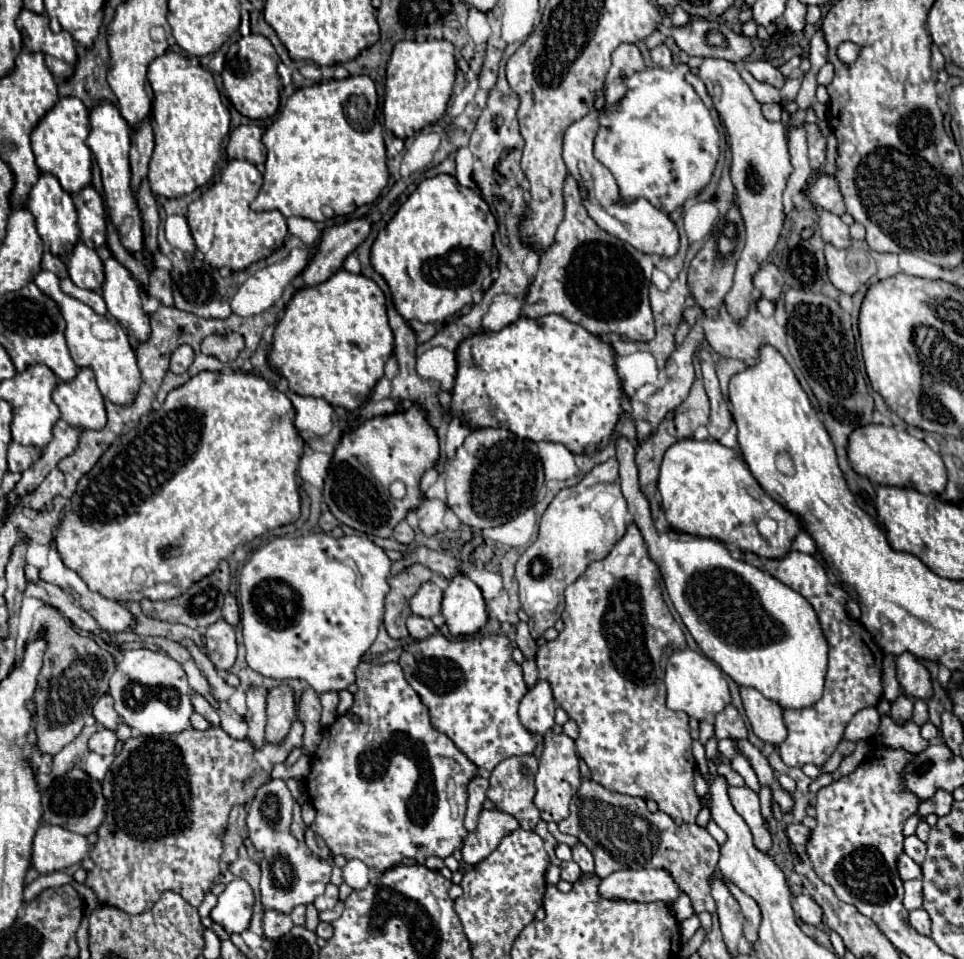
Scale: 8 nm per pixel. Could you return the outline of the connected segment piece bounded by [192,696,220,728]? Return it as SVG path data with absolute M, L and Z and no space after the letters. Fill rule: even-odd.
M194 696L194 698L192 698L192 704L194 704L194 710L196 710L198 714L202 714L202 716L210 722L210 726L220 728L220 716L218 716L218 712L216 712L202 696Z

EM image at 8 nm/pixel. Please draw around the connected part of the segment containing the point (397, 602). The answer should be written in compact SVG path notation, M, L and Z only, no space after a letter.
M420 564L410 566L398 576L390 576L390 592L386 594L386 614L384 626L392 638L408 638L406 618L412 616L408 600L418 592L418 588L432 578L432 572Z

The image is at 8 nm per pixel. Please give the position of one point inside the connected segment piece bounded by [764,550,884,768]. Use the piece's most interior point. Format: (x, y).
(854, 681)

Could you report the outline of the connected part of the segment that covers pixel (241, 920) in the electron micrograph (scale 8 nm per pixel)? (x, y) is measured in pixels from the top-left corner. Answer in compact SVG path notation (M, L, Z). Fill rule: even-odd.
M234 878L222 896L218 896L218 906L212 910L212 918L226 928L226 932L242 932L250 926L254 906L254 894L248 882Z

